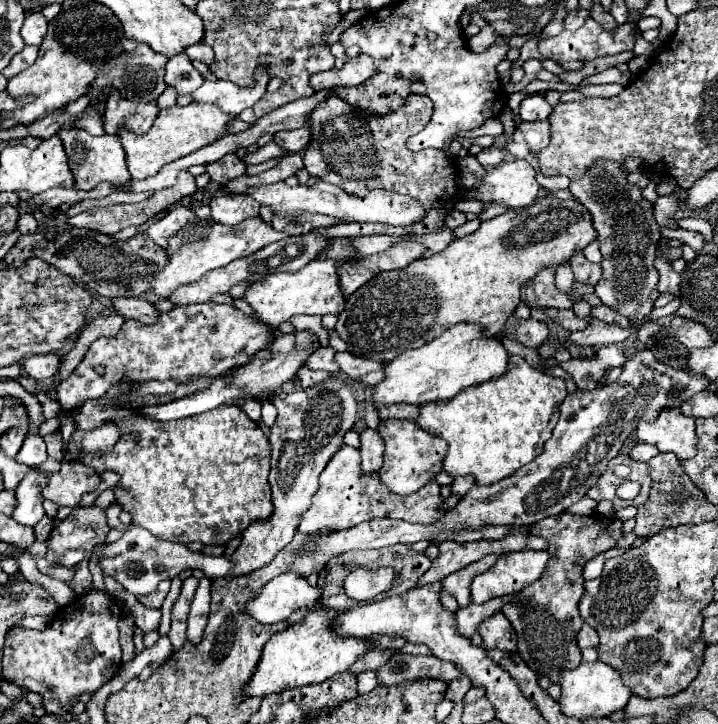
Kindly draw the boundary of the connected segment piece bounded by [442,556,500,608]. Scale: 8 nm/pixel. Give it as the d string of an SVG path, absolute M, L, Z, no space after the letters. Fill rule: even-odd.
M484 556L482 560L478 560L478 562L474 562L474 564L470 564L470 566L466 566L466 568L462 568L462 570L458 570L458 572L444 578L444 582L442 582L444 590L456 598L460 608L466 608L472 602L472 598L470 598L470 582L472 582L472 578L476 574L486 572L488 568L492 568L498 558L500 556Z

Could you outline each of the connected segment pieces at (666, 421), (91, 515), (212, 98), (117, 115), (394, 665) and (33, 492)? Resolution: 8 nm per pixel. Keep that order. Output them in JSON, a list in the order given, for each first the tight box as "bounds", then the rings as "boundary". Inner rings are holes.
[{"bounds":[636,408,696,460],"boundary":[[[678,408],[664,410],[654,424],[638,424],[636,436],[640,442],[654,444],[660,452],[674,452],[680,460],[696,456],[696,424]]]},{"bounds":[48,490,116,560],"boundary":[[[104,490],[94,506],[76,506],[68,518],[64,518],[58,526],[54,526],[52,536],[48,538],[48,560],[56,560],[66,550],[84,548],[92,550],[100,542],[106,540],[110,530],[106,520],[106,508],[116,502],[114,490]]]},{"bounds":[192,68,270,116],"boundary":[[[256,68],[252,86],[236,86],[232,82],[216,80],[204,82],[196,92],[192,92],[194,102],[212,102],[222,108],[222,112],[238,116],[244,108],[254,106],[266,94],[266,86],[270,82],[266,68]]]},{"bounds":[104,90,158,134],"boundary":[[[116,90],[110,94],[106,102],[106,114],[104,114],[104,130],[106,134],[116,134],[120,128],[126,128],[134,134],[146,134],[152,122],[158,116],[156,102],[152,104],[132,104],[130,100],[122,98]]]},{"bounds":[378,652,464,686],"boundary":[[[396,652],[388,664],[378,668],[380,684],[392,686],[418,678],[438,678],[444,682],[460,678],[464,672],[456,668],[456,664],[442,662],[436,656],[410,656],[404,652]]]},{"bounds":[12,458,62,526],"boundary":[[[48,458],[38,468],[32,468],[32,472],[28,472],[28,476],[24,476],[24,480],[16,488],[18,506],[16,506],[12,518],[16,518],[24,526],[36,526],[40,522],[40,518],[44,516],[44,508],[42,508],[42,502],[44,502],[42,488],[44,486],[42,486],[42,480],[48,480],[48,476],[44,476],[44,474],[58,472],[60,464],[62,464],[62,460]]]}]

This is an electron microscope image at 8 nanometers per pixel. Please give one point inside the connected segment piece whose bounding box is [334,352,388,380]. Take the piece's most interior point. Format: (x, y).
(352, 366)

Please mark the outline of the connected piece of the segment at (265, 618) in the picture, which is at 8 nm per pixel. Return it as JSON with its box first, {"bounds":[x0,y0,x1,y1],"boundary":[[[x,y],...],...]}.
{"bounds":[248,572,320,624],"boundary":[[[286,572],[268,582],[260,596],[248,602],[248,614],[262,624],[288,620],[288,616],[302,608],[312,608],[320,598],[318,586],[312,586],[304,576]]]}

